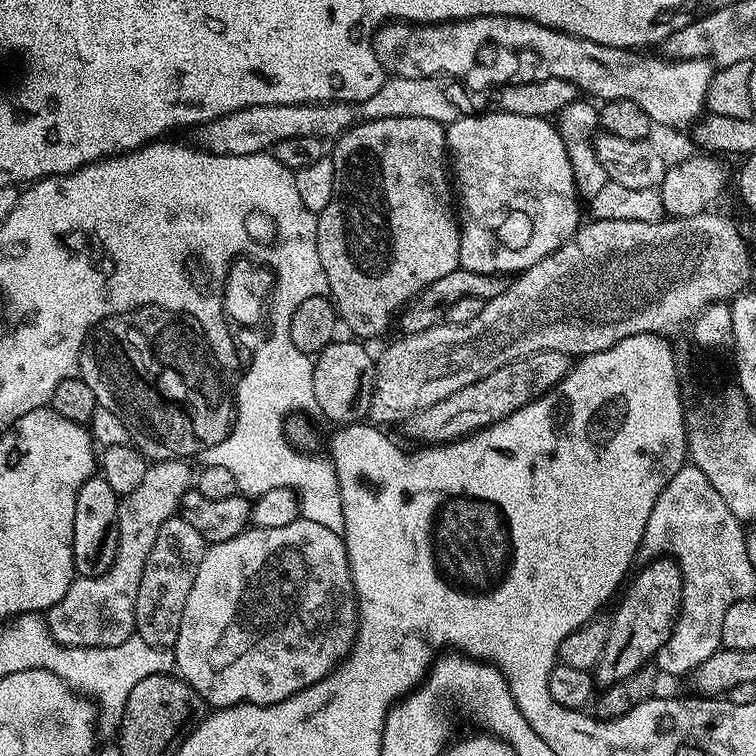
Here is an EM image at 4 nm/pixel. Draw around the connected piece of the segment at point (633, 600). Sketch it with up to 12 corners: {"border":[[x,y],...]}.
{"border":[[675,560],[645,563],[610,620],[601,689],[649,663],[680,615]]}

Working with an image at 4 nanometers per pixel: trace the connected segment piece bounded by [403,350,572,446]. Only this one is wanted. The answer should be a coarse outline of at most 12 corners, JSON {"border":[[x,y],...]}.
{"border":[[568,354],[523,356],[412,413],[424,446],[470,436],[549,392]]}

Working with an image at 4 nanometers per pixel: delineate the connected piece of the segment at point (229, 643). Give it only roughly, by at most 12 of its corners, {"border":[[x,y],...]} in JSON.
{"border":[[343,535],[207,545],[175,671],[213,709],[328,675],[360,614]]}

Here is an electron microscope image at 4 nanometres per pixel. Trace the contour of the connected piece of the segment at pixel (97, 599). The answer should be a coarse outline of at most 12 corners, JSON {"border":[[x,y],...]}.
{"border":[[149,463],[120,501],[118,554],[73,579],[46,623],[60,644],[113,648],[136,631],[146,558],[193,487]]}

